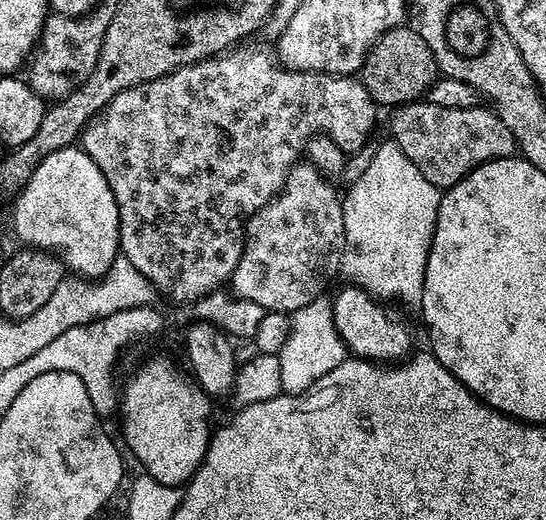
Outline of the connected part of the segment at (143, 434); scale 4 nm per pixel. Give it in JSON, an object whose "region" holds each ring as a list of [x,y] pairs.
{"region":[[[157,358],[138,368],[119,398],[121,430],[130,452],[146,470],[142,471],[154,482],[178,488],[184,487],[201,467],[211,437],[211,398],[184,372],[176,370],[167,359]]]}

